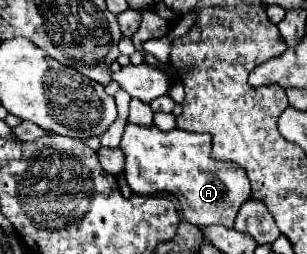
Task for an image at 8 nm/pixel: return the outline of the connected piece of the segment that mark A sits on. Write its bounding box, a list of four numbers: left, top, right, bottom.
[121,123,251,227]

